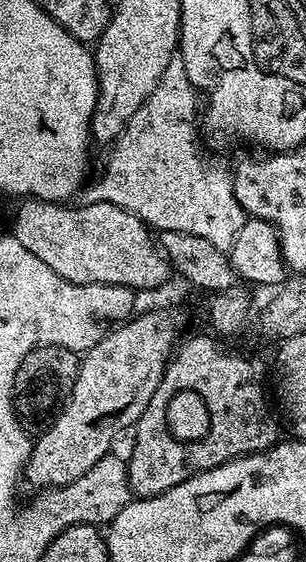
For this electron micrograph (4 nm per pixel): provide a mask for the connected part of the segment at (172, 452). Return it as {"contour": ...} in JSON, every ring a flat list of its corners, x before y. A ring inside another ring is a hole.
{"contour":[[213,336,210,337,190,337,187,341,185,338,175,348,144,415,133,430,134,450,131,451,130,457,128,456,126,470,130,491,135,498,160,495,184,483,192,475,208,471,234,457,260,453,279,440,278,425,270,414,266,389,262,386,266,373,262,370,261,363,245,357,242,353,225,353,217,345,219,342],[182,371,206,375,204,379,196,379,196,385,192,385,194,389,186,393,196,395,202,401,204,411,210,409,210,405,216,407,216,421,210,421,206,425,206,429,202,431,204,439,198,437,198,443,194,445,192,437,184,437,182,443,176,443,176,433,170,425,170,419,166,419,166,423,162,419,162,415,168,415,164,411,166,399,170,397,170,393,182,387]]}

